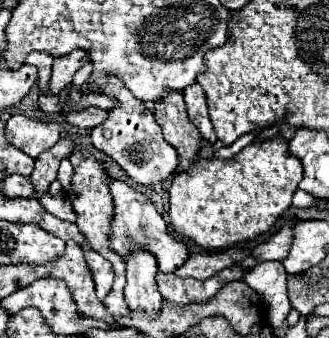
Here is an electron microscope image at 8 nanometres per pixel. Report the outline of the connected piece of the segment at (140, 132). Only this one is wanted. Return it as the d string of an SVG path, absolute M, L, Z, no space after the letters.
M109 78L101 90L97 90L91 82L87 82L87 90L117 98L117 106L113 110L109 110L109 118L103 124L99 124L97 128L93 128L93 132L91 132L93 146L97 150L105 152L107 156L111 156L127 172L129 178L133 178L135 182L139 182L143 186L151 186L151 184L163 182L165 178L173 176L173 172L179 164L177 150L171 144L167 144L167 140L161 134L161 126L155 122L153 114L145 108L145 104L141 100L137 100L119 82L119 78Z

